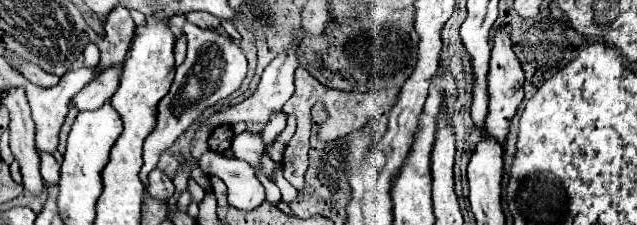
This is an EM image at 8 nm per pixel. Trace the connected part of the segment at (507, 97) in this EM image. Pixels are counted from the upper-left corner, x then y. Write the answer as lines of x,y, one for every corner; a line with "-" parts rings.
497,30
493,36
493,50
491,50
491,66
489,66
489,116
487,116
487,130
489,134
499,140
501,144
507,138
509,132
509,120
513,118
513,114
517,112
521,100
523,100
523,70
519,60
513,54
511,48
511,38
505,30

